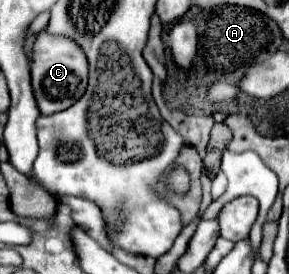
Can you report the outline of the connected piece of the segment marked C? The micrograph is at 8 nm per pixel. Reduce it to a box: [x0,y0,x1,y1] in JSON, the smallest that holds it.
[31,31,89,115]

